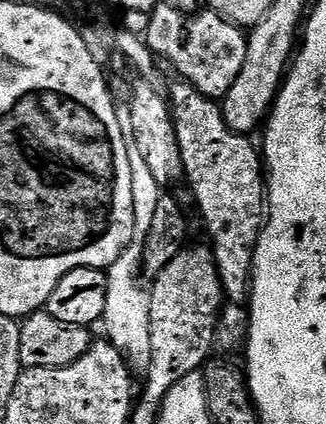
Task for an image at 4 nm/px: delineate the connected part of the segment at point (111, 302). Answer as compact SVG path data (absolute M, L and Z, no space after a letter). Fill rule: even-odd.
M135 239L108 267L108 303L104 303L102 321L106 325L105 336L120 350L122 356L135 370L145 371L152 363L152 335L150 334L150 289L142 286L141 240Z

